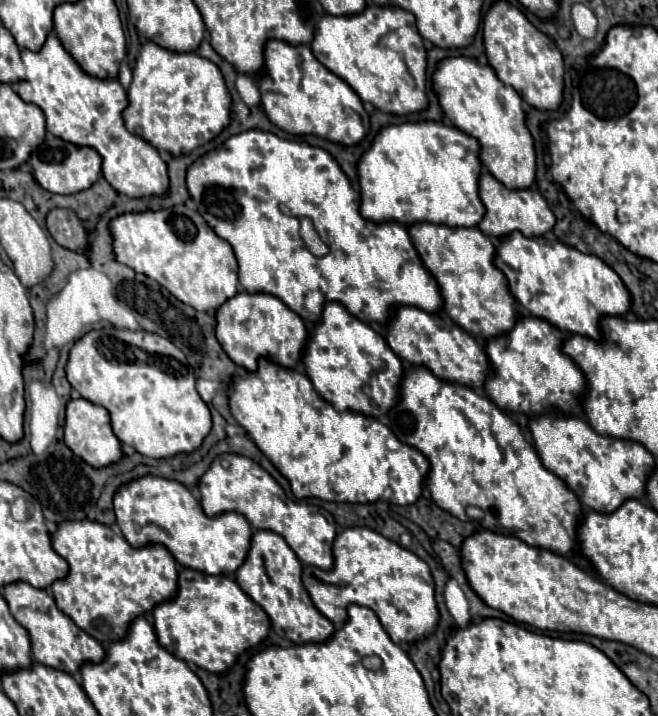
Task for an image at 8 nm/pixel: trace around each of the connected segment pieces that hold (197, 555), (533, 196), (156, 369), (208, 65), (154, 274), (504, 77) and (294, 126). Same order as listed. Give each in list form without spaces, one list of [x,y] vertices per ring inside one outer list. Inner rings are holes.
[[[143,476],[133,480],[115,494],[113,506],[117,526],[133,548],[161,544],[185,568],[197,568],[197,572],[209,572],[211,576],[235,574],[249,552],[253,528],[245,516],[235,512],[227,512],[217,518],[205,516],[201,504],[189,488],[175,480],[165,480],[159,476]]]
[[[483,174],[481,182],[479,182],[479,194],[481,194],[481,202],[485,204],[487,212],[485,212],[485,218],[481,220],[481,224],[477,228],[485,236],[505,238],[505,236],[511,236],[511,232],[517,230],[527,238],[533,238],[533,236],[543,236],[545,232],[553,230],[553,226],[555,226],[555,214],[549,210],[547,202],[543,200],[543,196],[535,188],[507,190],[491,174]]]
[[[121,328],[91,330],[79,338],[69,352],[67,380],[89,402],[103,406],[111,416],[115,436],[149,458],[171,458],[195,452],[211,432],[211,412],[195,390],[195,374],[185,354],[159,334],[131,332]]]
[[[145,42],[127,96],[129,106],[123,112],[127,130],[173,156],[185,156],[185,152],[211,142],[231,122],[231,94],[219,68],[195,52],[175,54]]]
[[[187,206],[119,216],[111,222],[111,232],[117,260],[157,280],[183,304],[205,312],[217,310],[239,292],[237,260],[231,244],[219,238],[203,216]]]
[[[495,2],[483,18],[483,42],[489,66],[503,84],[513,86],[519,96],[537,110],[557,110],[563,100],[563,58],[557,46],[539,32],[521,10],[509,2]]]
[[[269,40],[265,44],[265,72],[257,74],[257,86],[261,90],[261,104],[269,120],[289,134],[313,134],[341,146],[357,146],[369,130],[369,116],[363,108],[363,102],[355,94],[355,90],[345,84],[337,74],[329,72],[311,52],[309,46],[291,46],[281,40]]]

